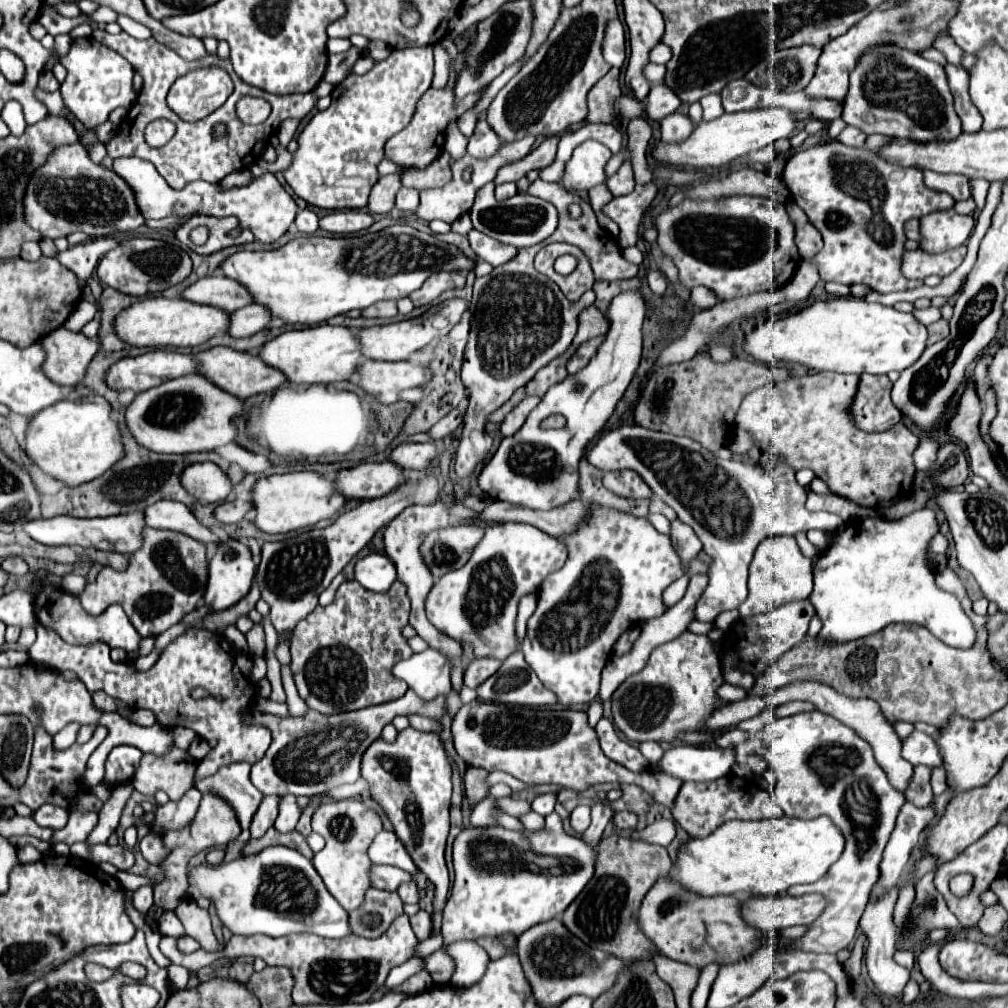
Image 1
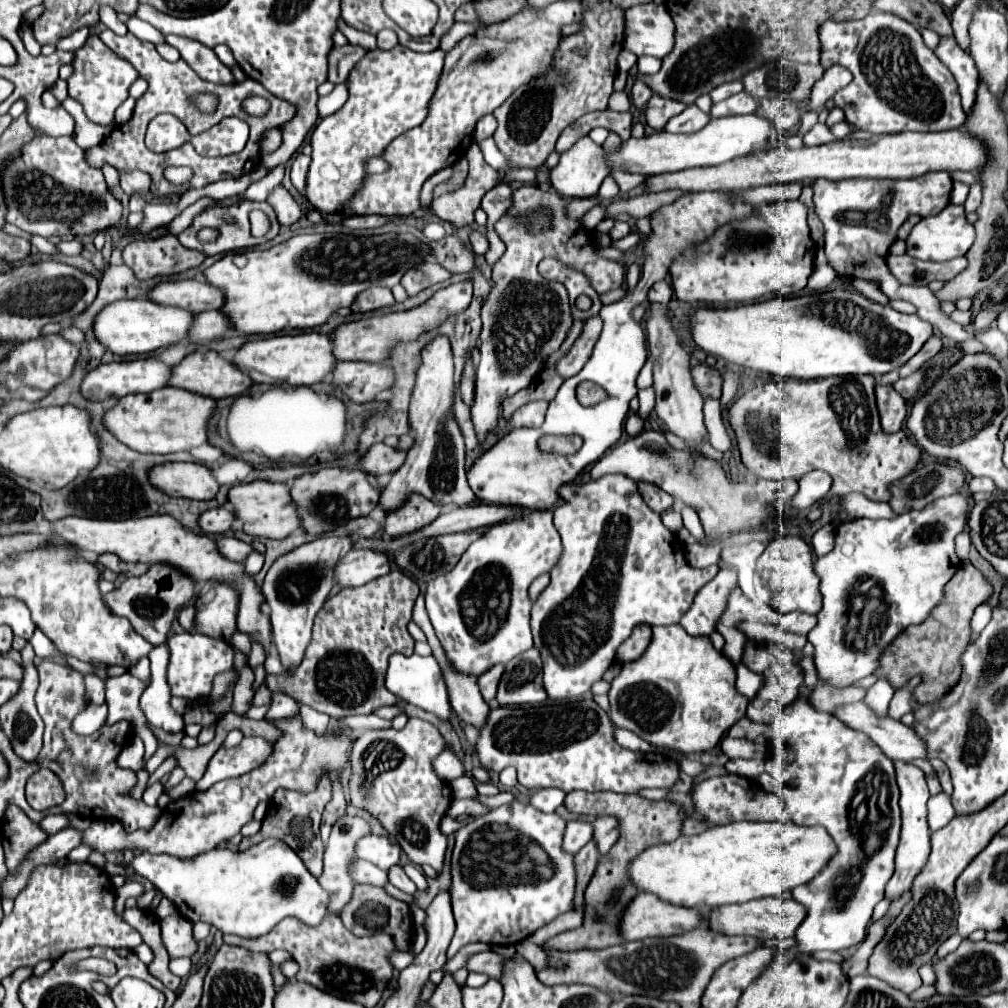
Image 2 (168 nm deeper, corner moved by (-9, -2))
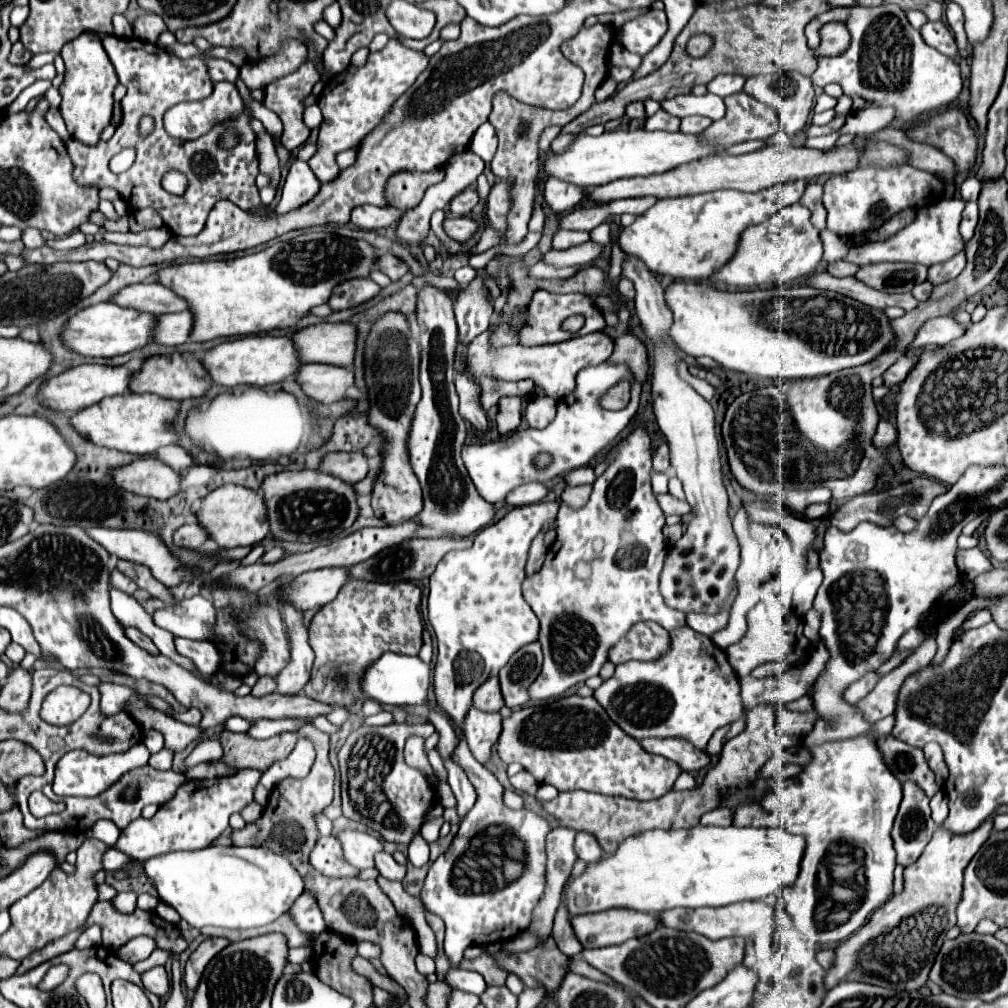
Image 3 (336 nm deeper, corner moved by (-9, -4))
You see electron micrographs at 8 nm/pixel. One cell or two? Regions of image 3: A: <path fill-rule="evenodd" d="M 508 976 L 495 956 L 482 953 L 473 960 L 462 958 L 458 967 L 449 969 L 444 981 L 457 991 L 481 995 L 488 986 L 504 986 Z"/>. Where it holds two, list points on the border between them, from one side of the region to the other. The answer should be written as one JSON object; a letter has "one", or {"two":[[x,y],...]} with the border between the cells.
{"A":{"two":[[458,967],[475,970],[488,985]]}}

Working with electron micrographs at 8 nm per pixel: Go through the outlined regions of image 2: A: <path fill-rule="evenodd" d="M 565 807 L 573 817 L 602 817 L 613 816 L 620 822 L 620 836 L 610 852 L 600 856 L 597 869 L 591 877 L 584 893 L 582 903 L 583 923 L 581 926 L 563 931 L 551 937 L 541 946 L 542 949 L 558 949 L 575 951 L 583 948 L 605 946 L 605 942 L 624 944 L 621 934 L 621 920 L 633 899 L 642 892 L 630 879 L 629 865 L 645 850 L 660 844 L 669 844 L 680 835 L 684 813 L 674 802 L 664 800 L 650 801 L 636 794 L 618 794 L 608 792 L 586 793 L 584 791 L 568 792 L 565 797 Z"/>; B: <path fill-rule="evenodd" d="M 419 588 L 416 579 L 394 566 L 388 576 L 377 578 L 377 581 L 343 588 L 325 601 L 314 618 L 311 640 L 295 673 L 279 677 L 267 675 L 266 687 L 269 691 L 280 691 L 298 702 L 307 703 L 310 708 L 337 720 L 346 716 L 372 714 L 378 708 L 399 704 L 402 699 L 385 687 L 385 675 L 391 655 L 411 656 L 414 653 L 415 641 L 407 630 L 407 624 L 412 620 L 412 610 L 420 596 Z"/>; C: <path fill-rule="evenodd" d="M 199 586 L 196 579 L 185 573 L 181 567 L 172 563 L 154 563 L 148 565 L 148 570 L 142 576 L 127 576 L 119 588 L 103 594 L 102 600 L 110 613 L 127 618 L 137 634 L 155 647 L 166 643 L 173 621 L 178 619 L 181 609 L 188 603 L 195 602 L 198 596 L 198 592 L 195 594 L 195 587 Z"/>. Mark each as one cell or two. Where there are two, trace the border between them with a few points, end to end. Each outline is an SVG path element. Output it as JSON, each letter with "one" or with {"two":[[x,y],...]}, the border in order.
{"A":"one","B":"one","C":"one"}

